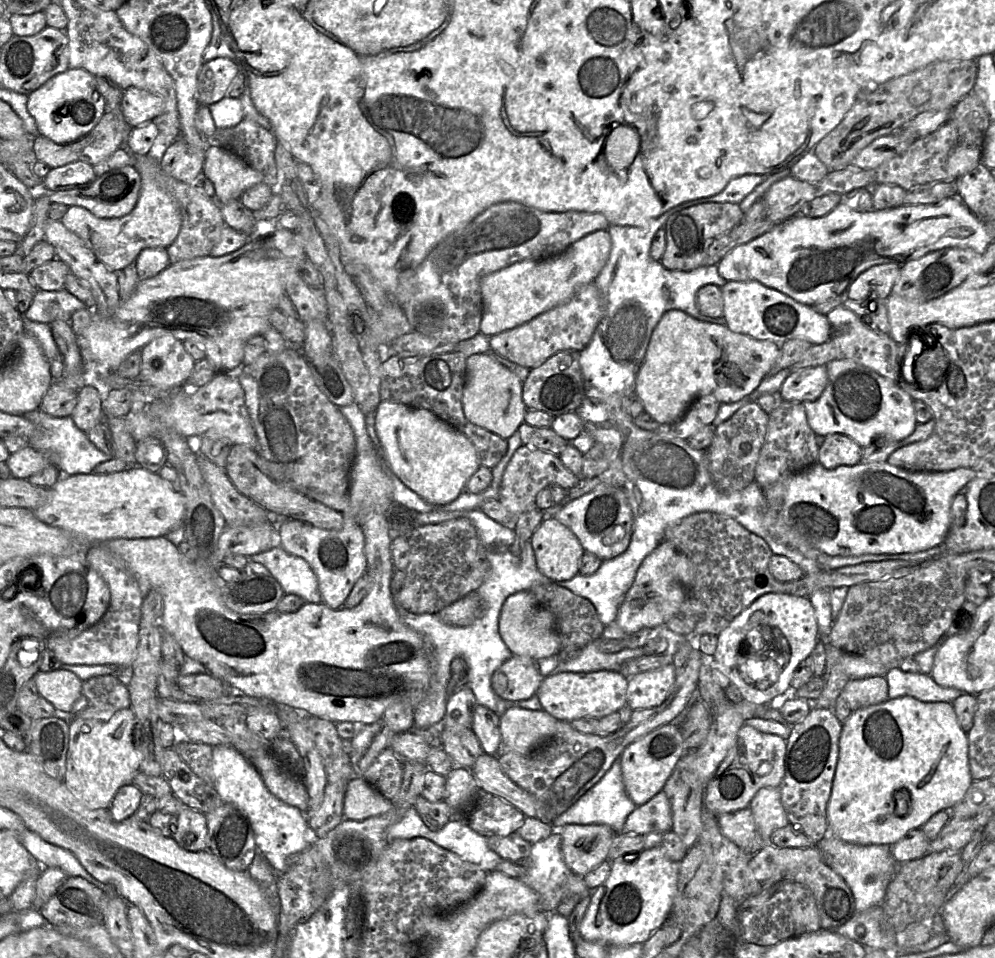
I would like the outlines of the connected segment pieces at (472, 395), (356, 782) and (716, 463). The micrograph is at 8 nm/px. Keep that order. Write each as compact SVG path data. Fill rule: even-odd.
M487 353L473 354L466 358L466 383L462 396L465 418L502 439L508 440L524 423L528 410L522 400L522 382L505 366Z
M353 777L345 787L343 817L364 820L388 812L393 807L376 788L362 777Z
M749 401L714 430L710 446L705 450L712 481L718 492L730 495L755 480L755 468L767 432L768 414L756 402Z

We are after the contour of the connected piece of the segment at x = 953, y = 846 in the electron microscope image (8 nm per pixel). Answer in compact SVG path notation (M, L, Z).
M951 818L939 834L930 840L928 853L961 851L978 831L973 818Z

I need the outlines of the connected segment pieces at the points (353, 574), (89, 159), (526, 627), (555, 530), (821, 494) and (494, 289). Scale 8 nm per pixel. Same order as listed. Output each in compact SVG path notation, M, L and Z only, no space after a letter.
M284 518L279 524L281 547L305 559L312 567L323 603L331 609L344 607L354 584L367 570L365 536L358 523L344 523L339 530L325 530L295 518Z
M120 108L107 109L96 126L88 134L76 141L59 144L44 136L37 135L34 139L35 157L37 160L47 164L51 169L78 161L95 166L118 148L125 146L127 132L129 133L131 128L124 120Z
M522 590L505 599L498 619L499 634L513 655L530 657L535 661L556 655L561 650L561 638L557 631L556 619L553 613L541 605L531 590Z
M544 519L529 540L536 566L546 577L564 581L579 573L584 549L571 530L557 519Z
M818 462L786 475L763 489L767 504L779 510L784 523L812 547L829 556L900 554L928 550L943 544L951 528L951 506L955 496L978 477L972 468L944 472L908 471L884 462L859 463L826 469Z
M598 230L583 236L558 255L516 262L484 276L480 281L482 317L479 332L490 338L565 303L581 286L596 279L608 260L611 246L610 233Z

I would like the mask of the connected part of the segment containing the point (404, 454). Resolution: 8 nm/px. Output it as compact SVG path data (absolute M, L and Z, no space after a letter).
M381 401L375 412L375 428L393 473L430 504L441 506L454 501L480 467L471 441L428 410Z

